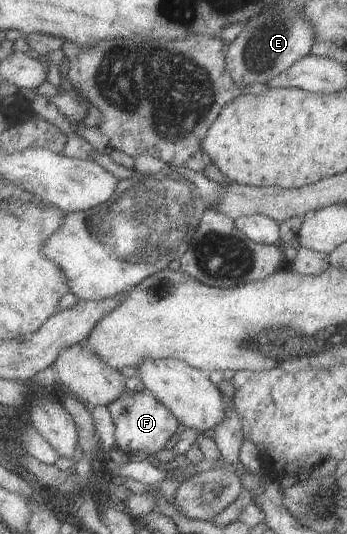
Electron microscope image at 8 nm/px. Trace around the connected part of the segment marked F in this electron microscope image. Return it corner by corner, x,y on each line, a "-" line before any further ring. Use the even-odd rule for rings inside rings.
146,388
140,391
127,390
106,404
114,426
113,446
126,455
136,451
146,453
148,459
166,447
166,441
176,431
179,421

